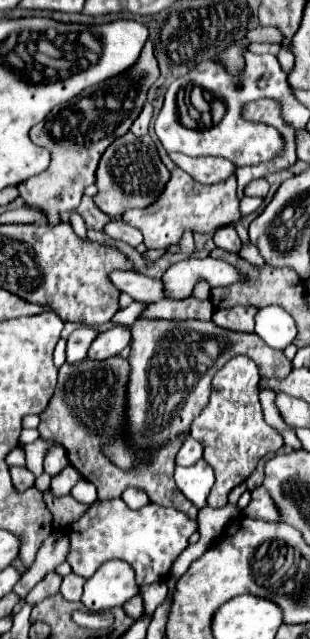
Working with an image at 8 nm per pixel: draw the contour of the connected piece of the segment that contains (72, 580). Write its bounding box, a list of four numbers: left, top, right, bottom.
[60,572,86,602]

